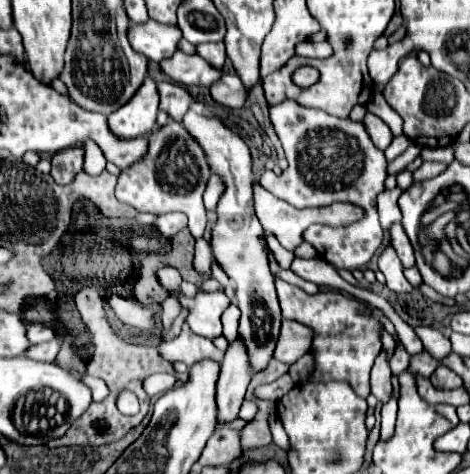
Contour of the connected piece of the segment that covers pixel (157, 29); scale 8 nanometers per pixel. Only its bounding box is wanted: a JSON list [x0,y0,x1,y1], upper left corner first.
[129,19,183,63]

